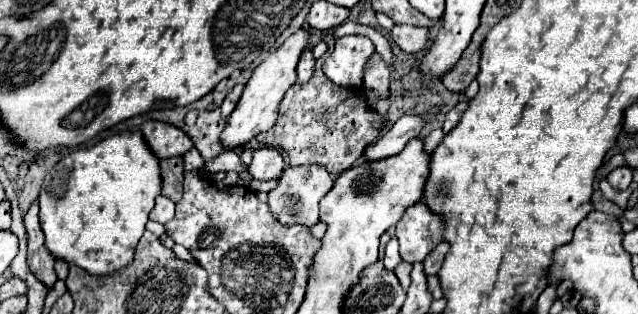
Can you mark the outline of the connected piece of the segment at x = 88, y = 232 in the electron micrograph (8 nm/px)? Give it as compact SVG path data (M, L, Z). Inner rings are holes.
M125 131L125 133L119 133L119 135L113 135L113 137L107 137L103 141L99 141L95 147L89 147L89 149L77 149L69 155L65 155L45 177L43 181L43 187L41 187L41 193L39 193L39 205L41 205L41 211L39 211L39 217L41 217L41 227L43 227L43 233L45 233L45 245L47 249L57 257L57 259L65 259L67 263L73 263L81 269L85 269L87 273L91 275L111 275L115 273L117 269L129 265L129 261L133 259L133 251L135 251L135 245L137 241L141 239L143 231L145 231L145 223L149 219L149 213L155 205L155 199L161 195L161 167L159 167L159 161L153 157L153 153L149 153L149 149L145 149L145 141L141 141L141 133L139 131Z

